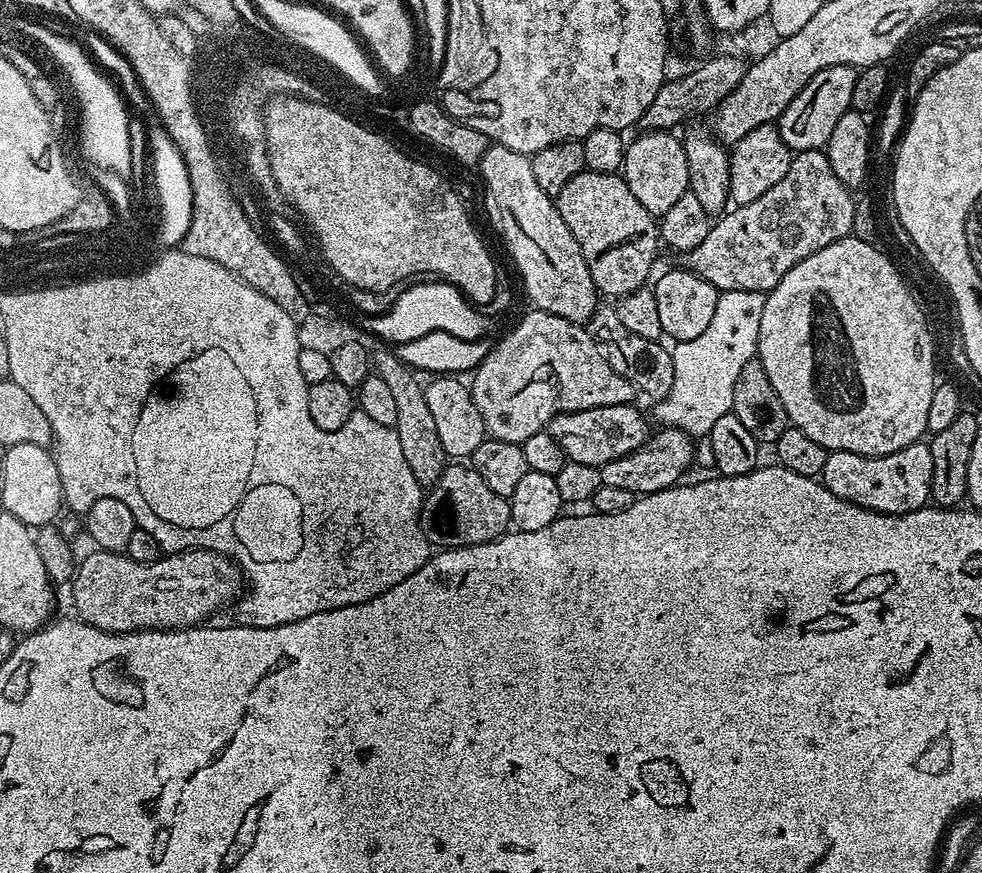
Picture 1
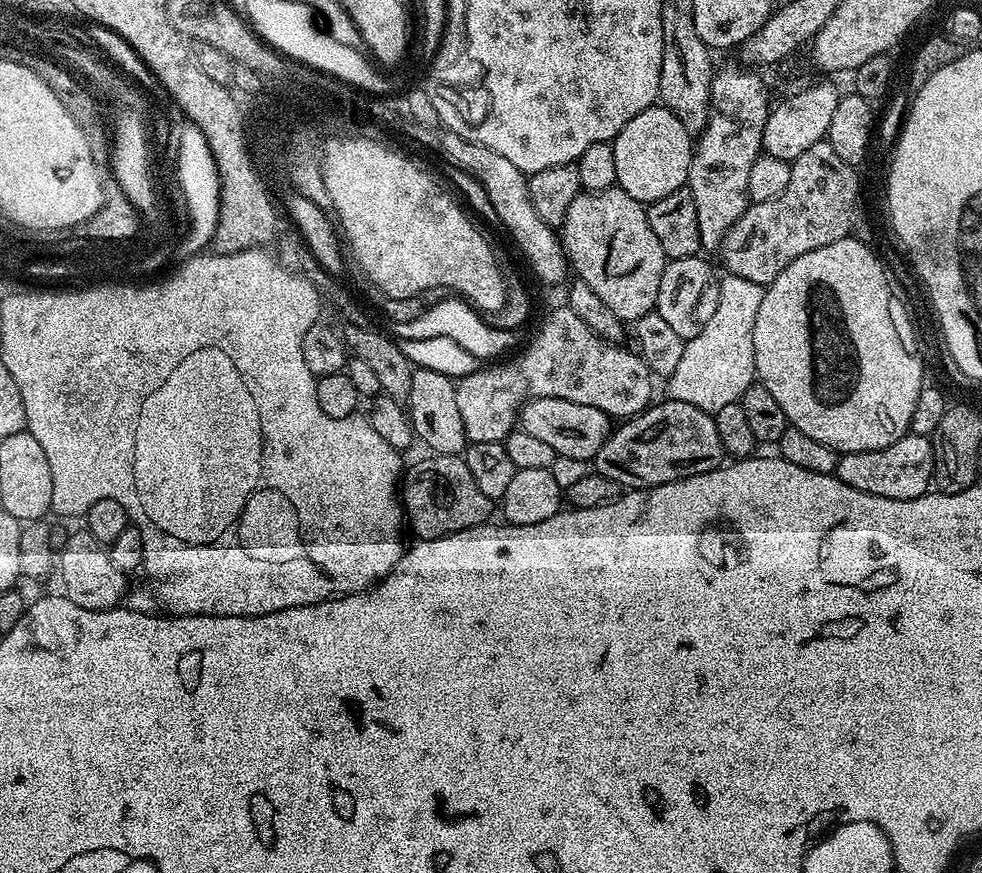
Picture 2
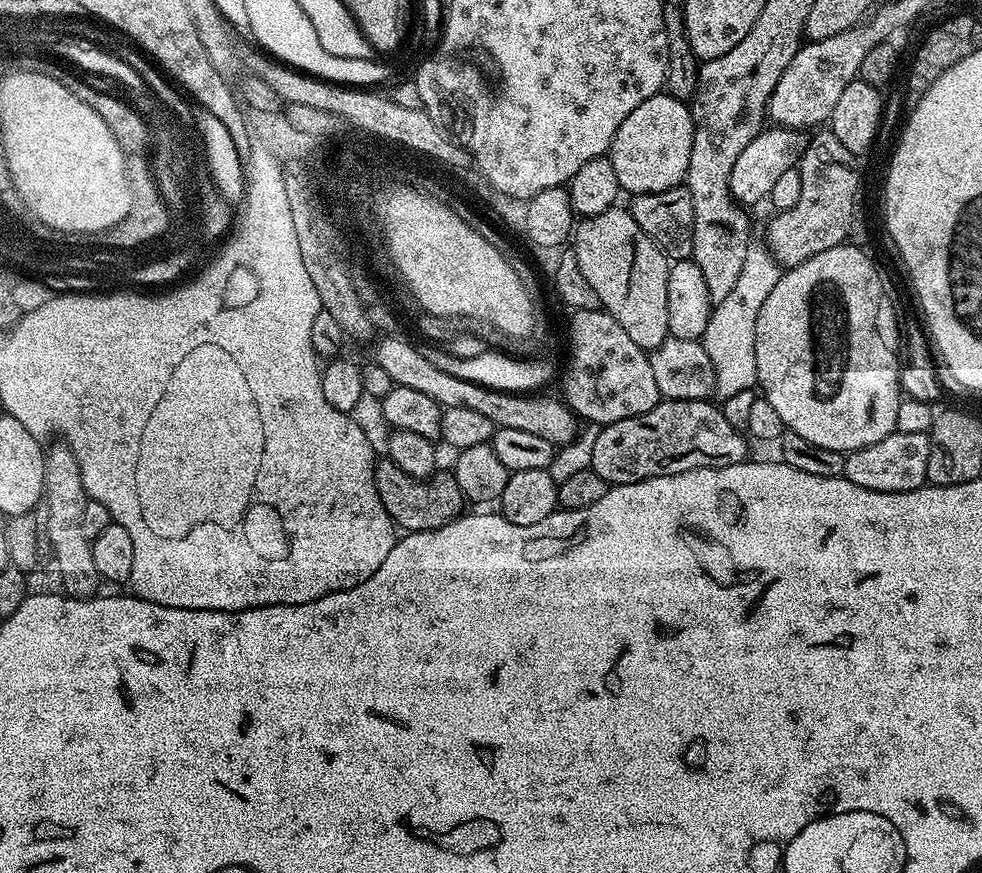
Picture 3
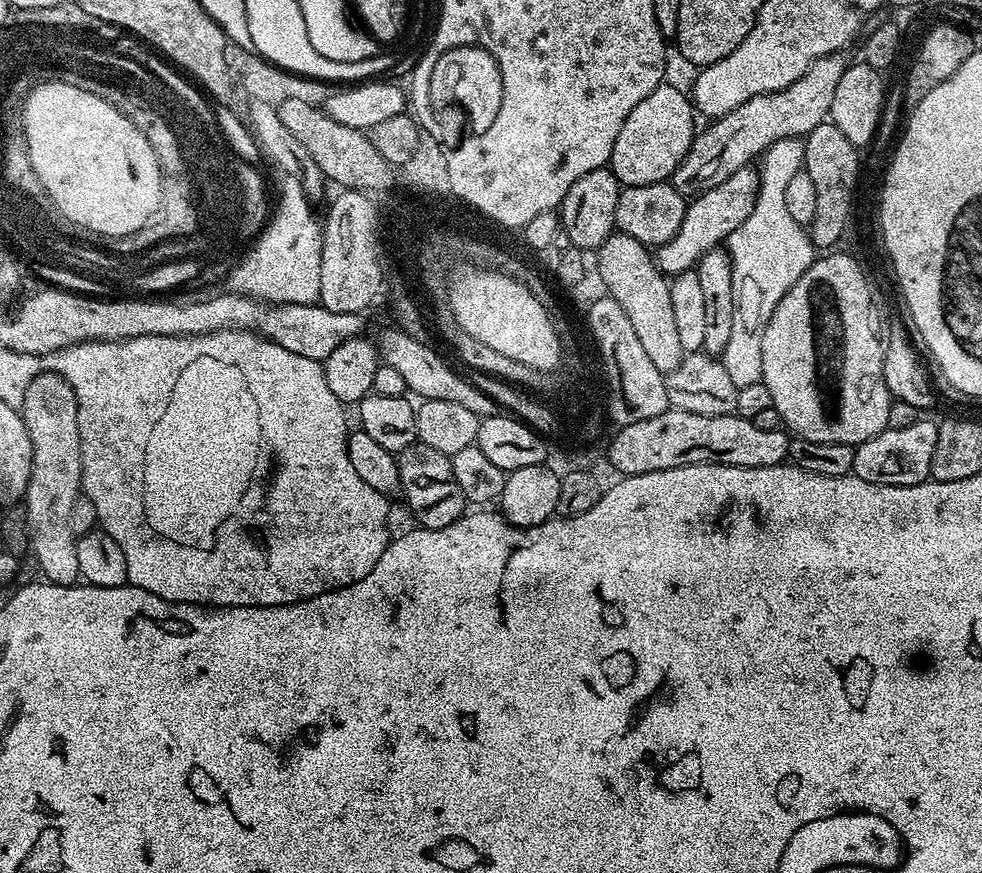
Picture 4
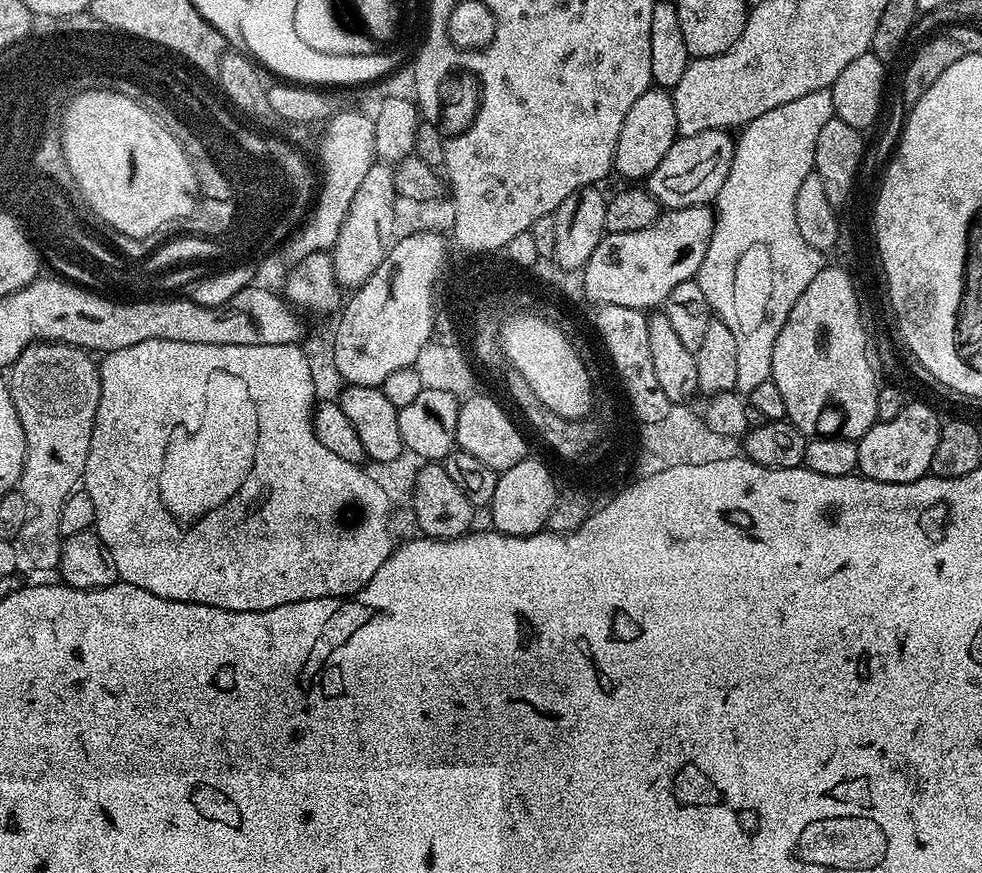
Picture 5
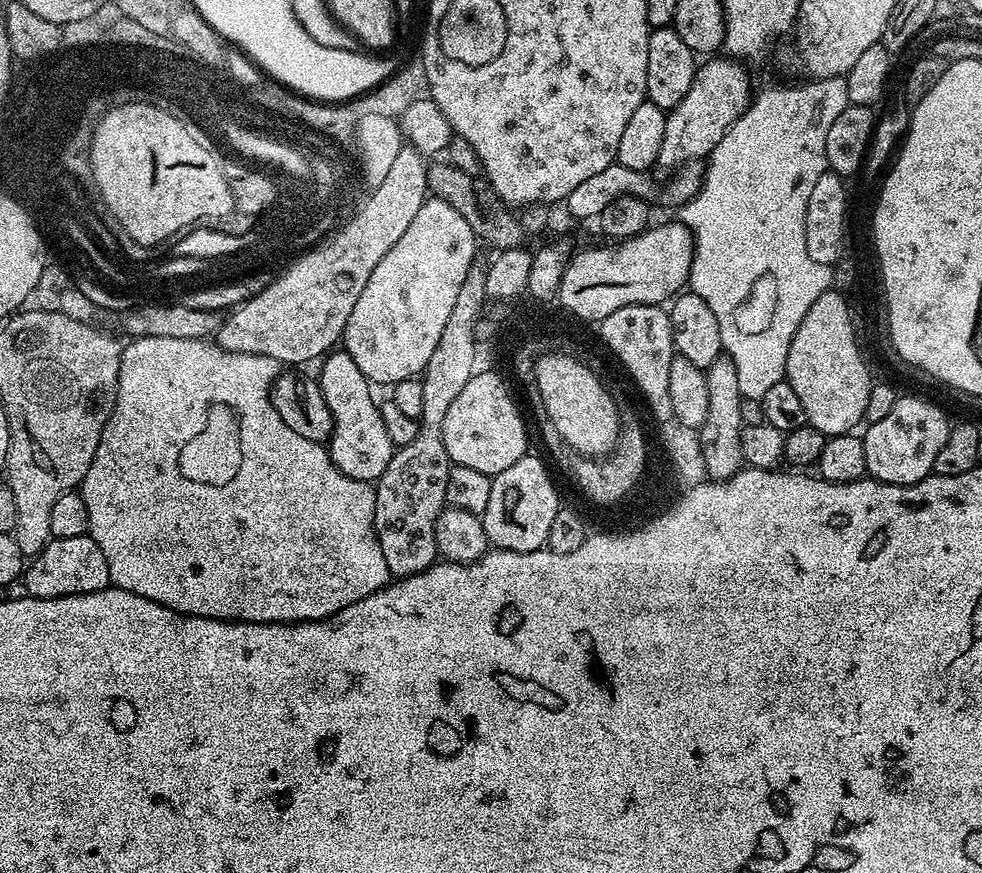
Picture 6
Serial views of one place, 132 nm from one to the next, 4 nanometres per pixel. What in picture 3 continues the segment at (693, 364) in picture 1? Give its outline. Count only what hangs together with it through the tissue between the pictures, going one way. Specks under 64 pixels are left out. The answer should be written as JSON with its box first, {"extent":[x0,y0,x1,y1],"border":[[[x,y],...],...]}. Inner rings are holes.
{"extent":[702,247,782,398],"border":[[[749,247],[746,266],[742,266],[742,274],[738,274],[734,290],[730,290],[725,300],[713,307],[702,343],[716,372],[714,392],[717,397],[723,398],[730,394],[738,394],[747,388],[757,387],[754,334],[758,326],[758,310],[762,310],[762,302],[766,302],[770,290],[774,290],[781,275],[782,269],[767,247]]]}

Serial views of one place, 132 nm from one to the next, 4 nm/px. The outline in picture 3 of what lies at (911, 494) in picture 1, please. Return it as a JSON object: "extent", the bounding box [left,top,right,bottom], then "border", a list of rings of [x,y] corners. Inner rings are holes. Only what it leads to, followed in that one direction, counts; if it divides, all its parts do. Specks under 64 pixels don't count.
{"extent":[843,431,928,492],"border":[[[894,431],[882,442],[874,442],[874,446],[859,448],[847,453],[844,458],[843,477],[854,486],[862,486],[866,490],[879,492],[909,492],[915,488],[925,487],[928,475],[928,433],[902,434]]]}

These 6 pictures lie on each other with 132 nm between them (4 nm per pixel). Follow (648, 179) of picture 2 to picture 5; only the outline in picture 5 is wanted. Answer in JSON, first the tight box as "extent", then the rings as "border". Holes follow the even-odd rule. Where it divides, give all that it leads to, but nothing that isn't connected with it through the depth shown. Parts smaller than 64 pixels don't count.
{"extent":[614,86,678,182],"border":[[[655,86],[646,90],[634,106],[630,106],[630,114],[626,114],[626,122],[622,122],[622,134],[618,134],[618,146],[614,154],[615,175],[625,176],[628,182],[647,181],[648,175],[666,158],[666,150],[674,146],[678,139],[678,118],[674,118],[674,102],[671,91]]]}

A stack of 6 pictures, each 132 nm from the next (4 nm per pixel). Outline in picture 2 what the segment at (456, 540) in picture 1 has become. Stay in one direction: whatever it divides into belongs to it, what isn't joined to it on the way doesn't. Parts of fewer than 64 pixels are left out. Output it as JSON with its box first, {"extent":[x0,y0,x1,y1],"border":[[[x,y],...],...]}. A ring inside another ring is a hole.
{"extent":[402,454,494,540],"border":[[[428,454],[425,460],[418,461],[409,472],[407,469],[403,473],[402,507],[411,535],[413,532],[413,537],[433,540],[489,523],[491,516],[488,515],[494,508],[494,501],[478,490],[463,455]]]}

